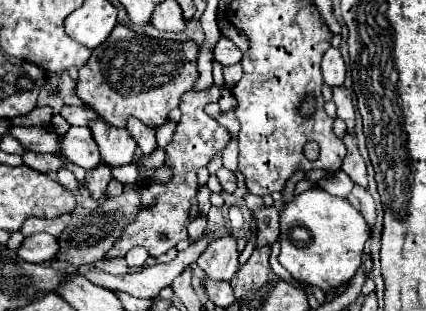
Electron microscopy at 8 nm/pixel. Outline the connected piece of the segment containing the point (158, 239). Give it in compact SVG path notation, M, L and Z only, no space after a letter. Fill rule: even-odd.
M213 85L203 91L189 91L185 97L181 97L181 121L177 123L175 139L165 149L165 165L171 169L171 179L165 183L145 183L139 187L139 199L141 199L141 211L135 217L135 221L127 223L121 237L113 243L113 247L105 253L105 259L125 257L125 253L135 247L143 245L151 257L159 257L171 247L175 247L181 239L189 239L187 225L193 221L193 215L197 215L197 169L205 167L211 157L217 151L223 151L227 145L227 129L219 125L215 119L211 119L205 113L207 103L217 103L221 97L221 87ZM151 199L157 199L153 207L147 207Z

